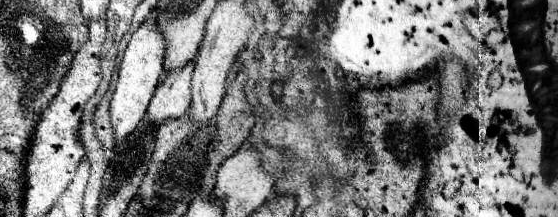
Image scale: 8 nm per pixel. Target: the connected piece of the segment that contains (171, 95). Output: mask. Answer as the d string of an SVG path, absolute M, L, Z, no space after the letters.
M194 59L180 67L180 71L168 71L156 87L156 95L148 107L148 121L160 125L168 117L180 117L190 109L190 79L194 71Z

